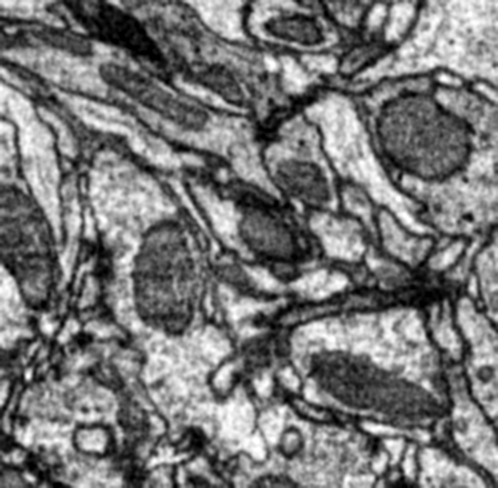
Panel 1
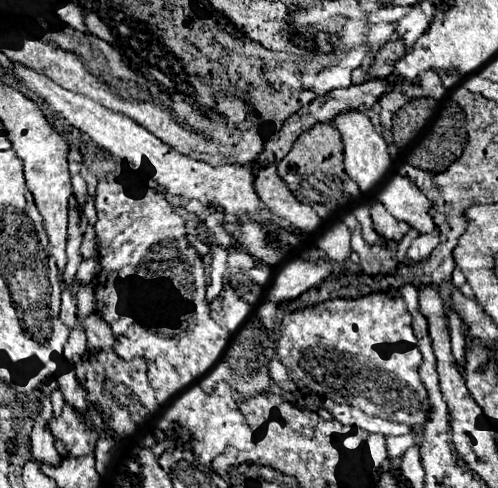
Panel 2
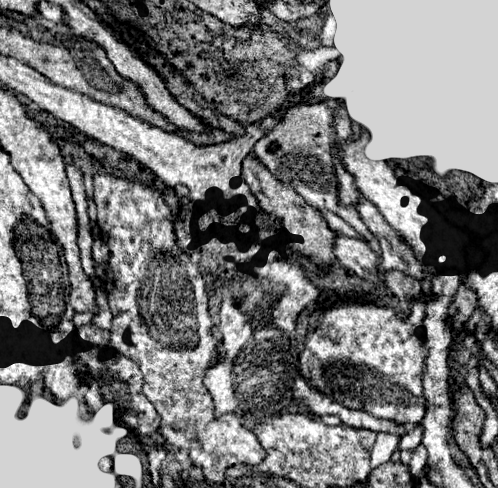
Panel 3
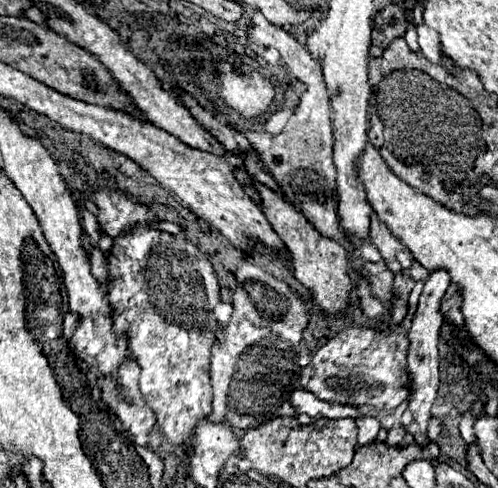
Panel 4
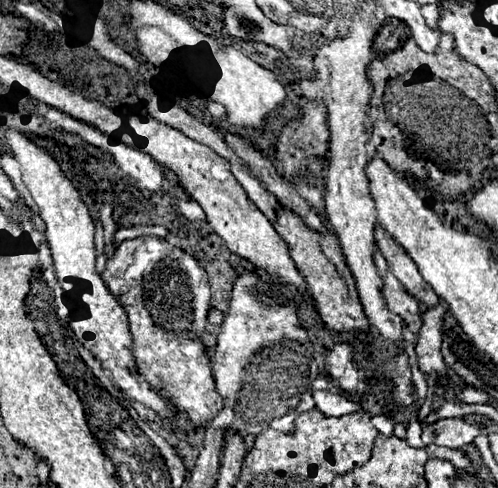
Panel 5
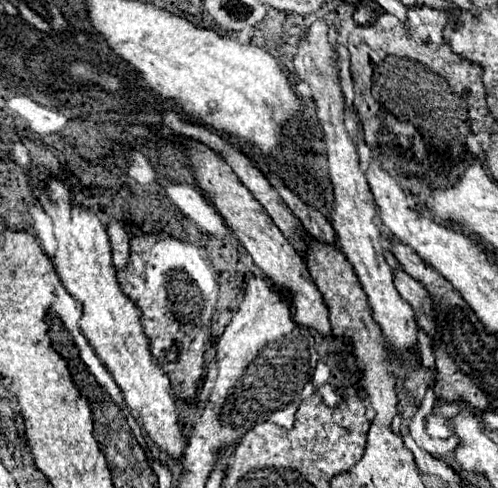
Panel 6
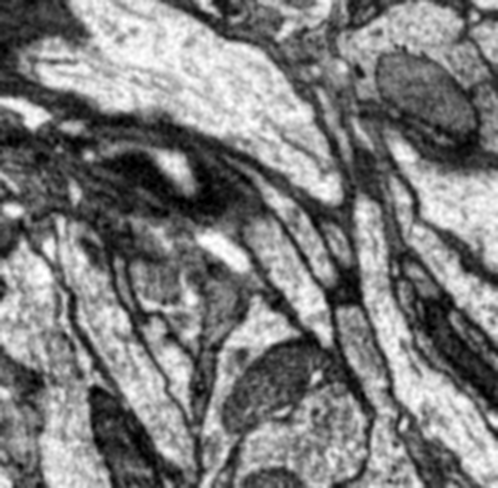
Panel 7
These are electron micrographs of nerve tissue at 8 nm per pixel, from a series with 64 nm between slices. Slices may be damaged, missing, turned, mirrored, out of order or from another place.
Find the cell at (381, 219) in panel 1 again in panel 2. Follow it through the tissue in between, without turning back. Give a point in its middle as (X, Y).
(390, 229)

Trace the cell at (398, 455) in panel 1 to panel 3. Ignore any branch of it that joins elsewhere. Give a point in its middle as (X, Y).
(409, 442)

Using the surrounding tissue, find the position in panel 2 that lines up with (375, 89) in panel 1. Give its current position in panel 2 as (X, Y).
(391, 101)

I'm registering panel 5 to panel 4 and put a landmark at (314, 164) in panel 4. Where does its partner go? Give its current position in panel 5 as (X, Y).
(310, 159)

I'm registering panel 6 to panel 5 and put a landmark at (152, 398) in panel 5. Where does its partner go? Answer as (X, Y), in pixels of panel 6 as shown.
(148, 401)

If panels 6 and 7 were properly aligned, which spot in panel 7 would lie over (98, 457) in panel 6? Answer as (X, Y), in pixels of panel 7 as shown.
(97, 452)

